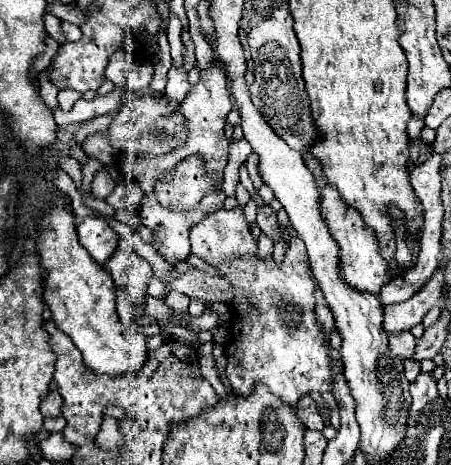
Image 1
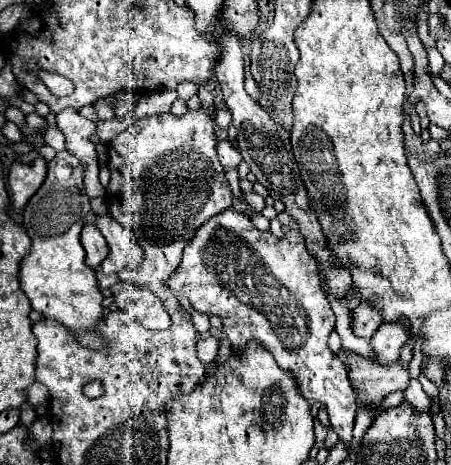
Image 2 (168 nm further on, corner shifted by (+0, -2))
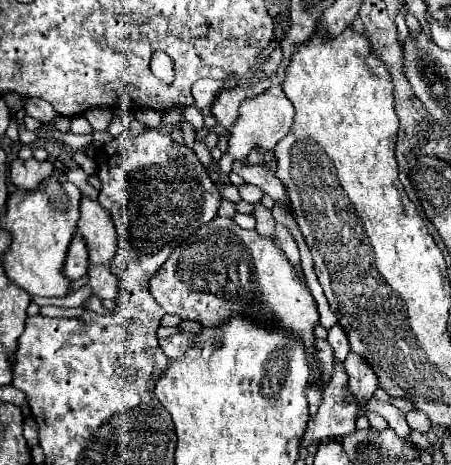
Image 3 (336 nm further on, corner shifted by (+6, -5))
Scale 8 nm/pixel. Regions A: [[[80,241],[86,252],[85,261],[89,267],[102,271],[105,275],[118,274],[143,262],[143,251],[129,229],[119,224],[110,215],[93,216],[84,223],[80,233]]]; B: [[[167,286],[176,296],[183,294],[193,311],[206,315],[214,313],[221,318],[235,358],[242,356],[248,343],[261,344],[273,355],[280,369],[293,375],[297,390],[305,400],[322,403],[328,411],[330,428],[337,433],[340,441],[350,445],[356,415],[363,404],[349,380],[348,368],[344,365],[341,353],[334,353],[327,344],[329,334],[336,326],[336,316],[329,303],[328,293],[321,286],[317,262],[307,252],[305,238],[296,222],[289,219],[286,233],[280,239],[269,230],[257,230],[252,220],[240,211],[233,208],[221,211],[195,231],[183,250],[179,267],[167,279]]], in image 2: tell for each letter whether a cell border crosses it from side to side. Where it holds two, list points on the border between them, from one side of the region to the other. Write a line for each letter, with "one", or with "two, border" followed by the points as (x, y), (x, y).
A: two, border (92, 218), (94, 225), (106, 241), (108, 249), (99, 268)
B: one

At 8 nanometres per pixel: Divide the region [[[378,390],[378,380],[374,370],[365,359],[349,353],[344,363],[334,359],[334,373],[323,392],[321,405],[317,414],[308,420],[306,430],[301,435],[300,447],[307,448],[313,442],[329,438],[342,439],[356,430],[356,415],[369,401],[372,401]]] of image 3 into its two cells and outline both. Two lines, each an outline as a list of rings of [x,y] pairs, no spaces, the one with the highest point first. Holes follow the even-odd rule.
[[[349,353],[343,366],[348,379],[349,397],[352,402],[366,406],[378,390],[378,380],[374,370],[365,359],[352,353]]]
[[[334,359],[334,373],[323,392],[317,414],[308,420],[301,435],[300,447],[329,438],[342,439],[356,430],[356,415],[365,406],[352,402],[348,395],[348,379],[342,362]]]

